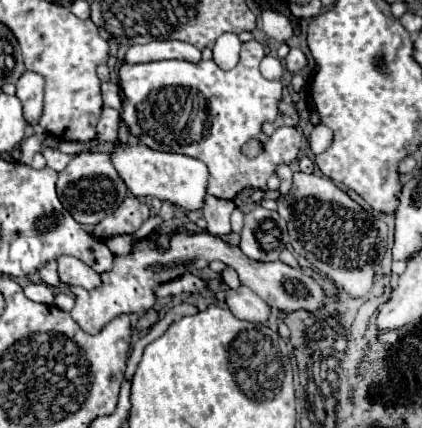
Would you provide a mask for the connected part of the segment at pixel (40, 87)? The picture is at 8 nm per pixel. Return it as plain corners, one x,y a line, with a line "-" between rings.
26,71
16,83
16,97
24,105
24,117
28,123
36,123
42,115
42,97
44,97
44,77
40,73

